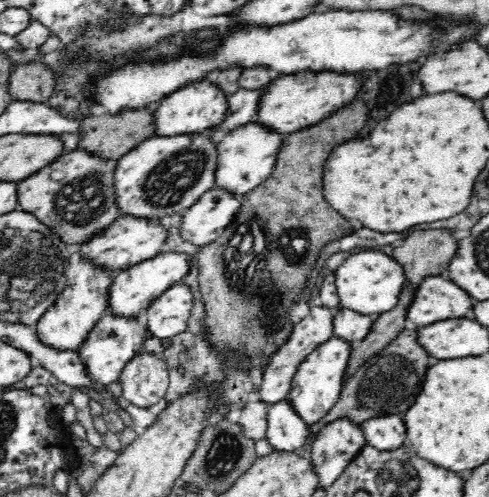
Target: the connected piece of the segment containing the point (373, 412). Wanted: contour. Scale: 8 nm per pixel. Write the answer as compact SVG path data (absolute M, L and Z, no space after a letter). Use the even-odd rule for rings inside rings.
M404 329L379 353L373 354L364 364L361 364L345 382L341 398L336 402L336 406L326 414L320 423L311 426L312 436L300 451L308 453L318 430L326 424L338 420L338 417L350 417L356 423L364 423L366 420L382 416L382 414L406 414L406 410L416 402L416 396L422 392L428 368L432 366L430 354L418 342L418 338L420 338L418 330ZM410 378L412 378L412 386L406 386L410 382Z

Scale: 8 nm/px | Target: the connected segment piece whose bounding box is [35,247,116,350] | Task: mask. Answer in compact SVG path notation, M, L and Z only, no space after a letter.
M80 248L72 249L68 267L66 268L67 288L57 298L36 326L40 341L58 350L77 350L92 332L97 322L110 309L110 296L116 273L108 267L88 260Z

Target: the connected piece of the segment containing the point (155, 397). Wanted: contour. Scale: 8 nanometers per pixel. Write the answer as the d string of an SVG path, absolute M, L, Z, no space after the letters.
M142 350L126 363L118 382L123 398L130 403L142 408L160 406L169 387L166 362L156 354Z

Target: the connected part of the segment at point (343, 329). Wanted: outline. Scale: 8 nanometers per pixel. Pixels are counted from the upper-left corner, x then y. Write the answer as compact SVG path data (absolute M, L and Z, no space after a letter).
M342 308L334 316L334 336L351 344L364 340L374 326L375 316L362 314L354 309Z

